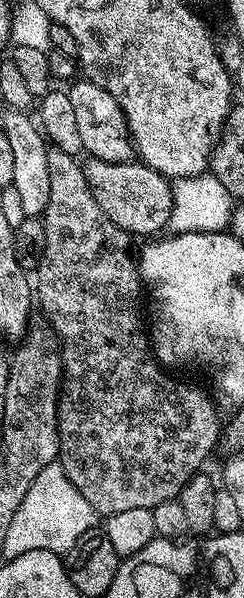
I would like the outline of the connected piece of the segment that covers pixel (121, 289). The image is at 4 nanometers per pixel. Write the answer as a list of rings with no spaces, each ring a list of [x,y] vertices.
[[[51,148],[47,151],[49,162],[49,204],[41,215],[43,227],[45,228],[45,252],[39,261],[37,271],[37,306],[43,309],[42,317],[47,326],[50,327],[55,338],[58,339],[58,351],[62,355],[62,389],[59,391],[58,423],[59,423],[59,454],[58,463],[63,467],[65,476],[89,500],[89,504],[95,510],[96,515],[110,516],[129,512],[129,508],[145,508],[152,510],[157,504],[175,500],[182,490],[182,486],[200,473],[203,461],[211,454],[215,441],[220,441],[221,424],[215,420],[215,410],[211,407],[211,398],[203,390],[195,386],[186,386],[183,382],[174,382],[163,369],[157,365],[153,357],[152,347],[149,345],[148,335],[145,333],[145,326],[139,323],[139,290],[141,294],[141,279],[137,269],[136,259],[133,254],[127,251],[128,235],[123,229],[117,227],[107,218],[105,212],[94,199],[92,188],[86,180],[84,167],[76,155],[69,152]]]

